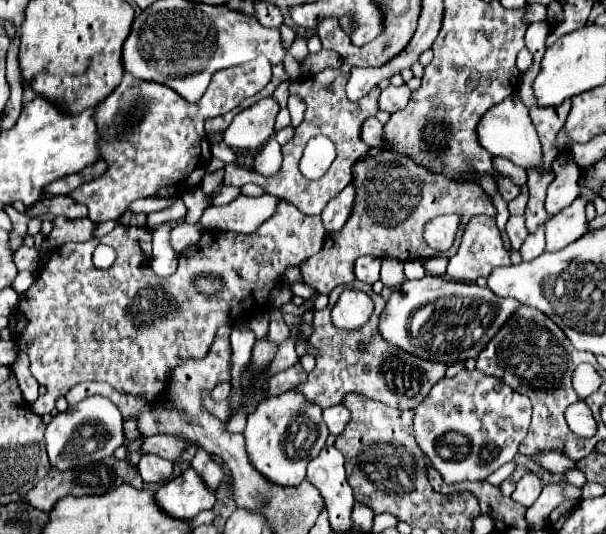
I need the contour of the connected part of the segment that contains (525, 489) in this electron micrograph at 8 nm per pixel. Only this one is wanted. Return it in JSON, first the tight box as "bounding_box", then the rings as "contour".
{"bounding_box":[511,472,543,508],"contour":[[[527,472],[527,474],[517,482],[517,488],[515,488],[515,492],[513,492],[511,498],[513,498],[515,502],[519,502],[519,504],[523,504],[523,506],[529,508],[529,506],[537,500],[541,488],[543,488],[543,482],[539,480],[539,476],[533,474],[533,472]]]}

